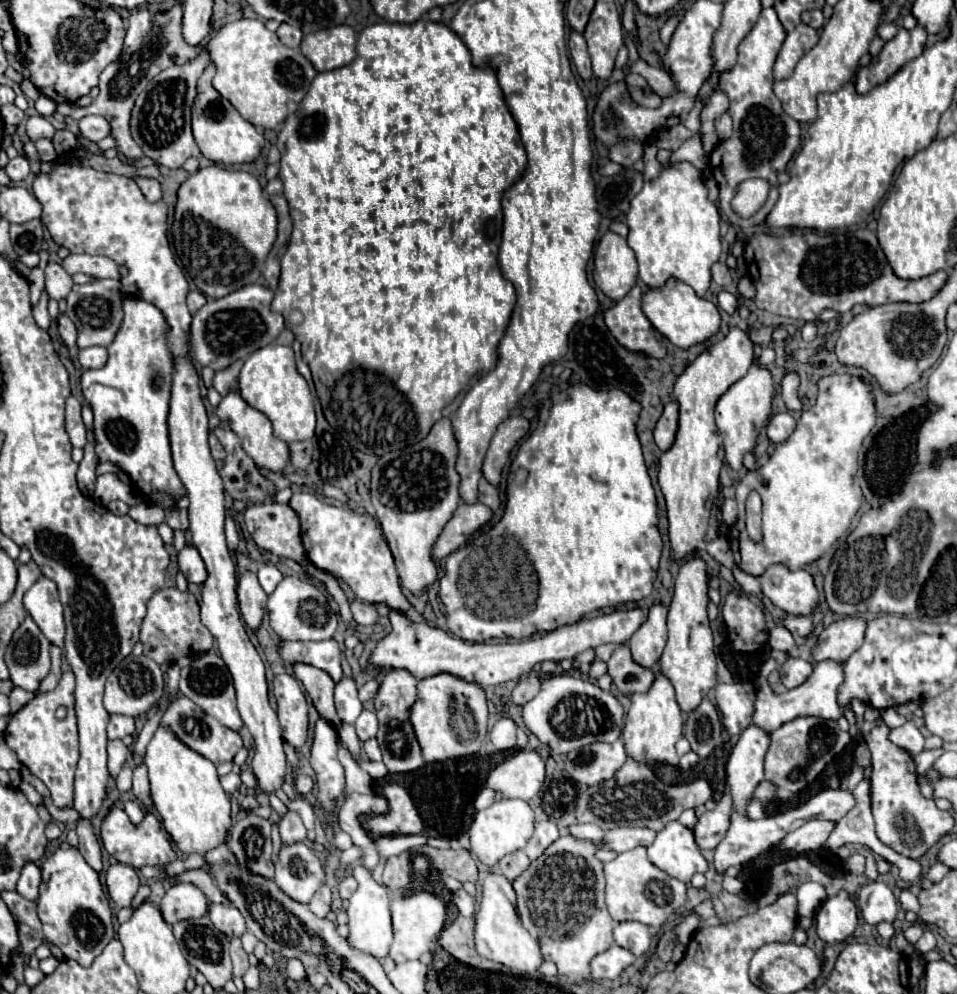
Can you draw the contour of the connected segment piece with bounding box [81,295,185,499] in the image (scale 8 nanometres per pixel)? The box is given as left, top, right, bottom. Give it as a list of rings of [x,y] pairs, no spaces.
[[[125,295],[121,329],[107,347],[109,359],[101,369],[83,371],[81,389],[95,415],[95,451],[101,463],[117,463],[141,495],[167,491],[179,499],[185,489],[169,453],[167,417],[175,357],[167,345],[167,331],[165,315],[153,303]]]

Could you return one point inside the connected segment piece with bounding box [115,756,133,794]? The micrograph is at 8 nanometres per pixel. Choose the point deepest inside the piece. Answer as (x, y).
(124, 779)

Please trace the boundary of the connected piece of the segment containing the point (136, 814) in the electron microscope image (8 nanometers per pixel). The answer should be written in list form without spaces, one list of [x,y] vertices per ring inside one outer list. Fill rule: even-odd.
[[[129,800],[124,804],[124,811],[133,823],[141,823],[145,815],[143,807],[137,801],[133,800]]]

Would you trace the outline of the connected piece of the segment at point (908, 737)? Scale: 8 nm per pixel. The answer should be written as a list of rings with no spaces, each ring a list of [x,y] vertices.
[[[911,721],[897,727],[897,729],[891,729],[889,739],[909,753],[921,753],[923,751],[923,735]]]

